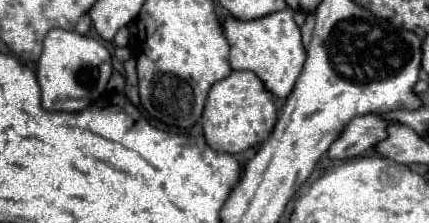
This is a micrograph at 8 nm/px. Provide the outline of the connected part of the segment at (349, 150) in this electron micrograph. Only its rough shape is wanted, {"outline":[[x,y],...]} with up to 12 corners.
{"outline":[[354,117],[330,145],[330,159],[352,159],[386,137],[388,121]]}

